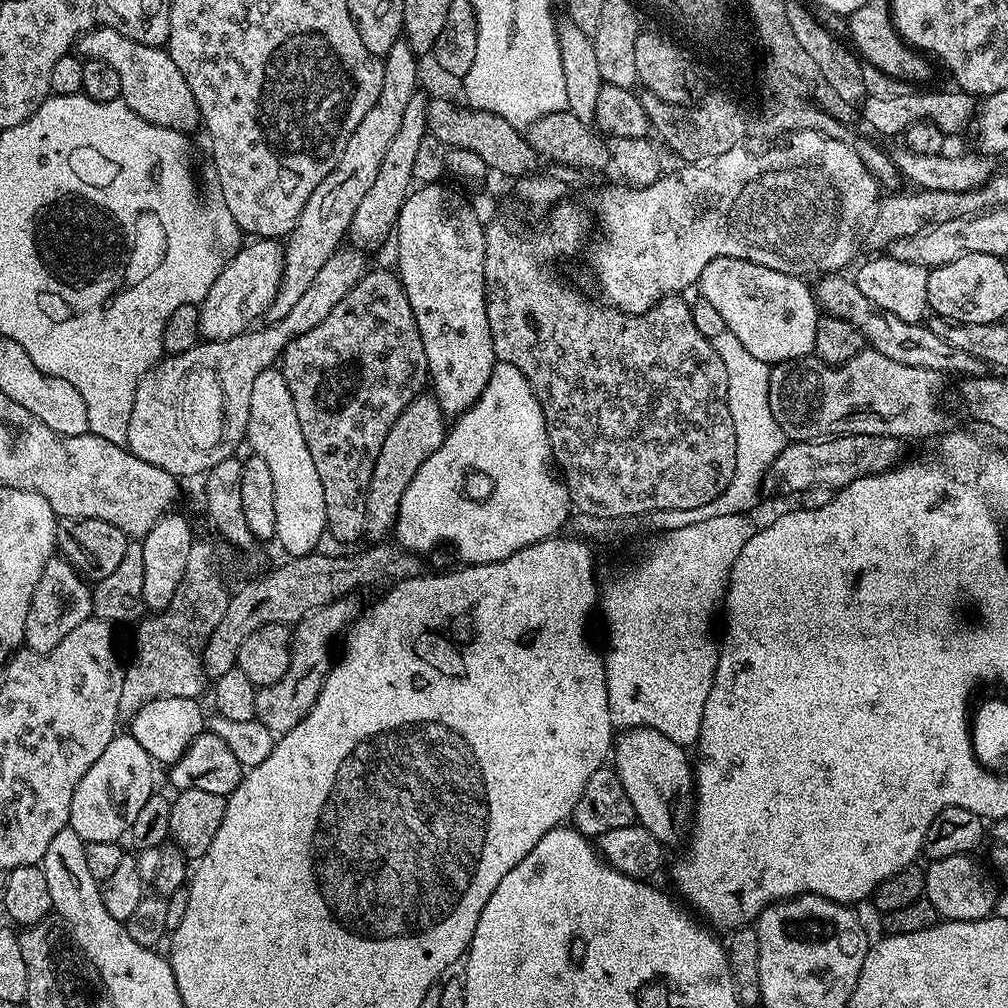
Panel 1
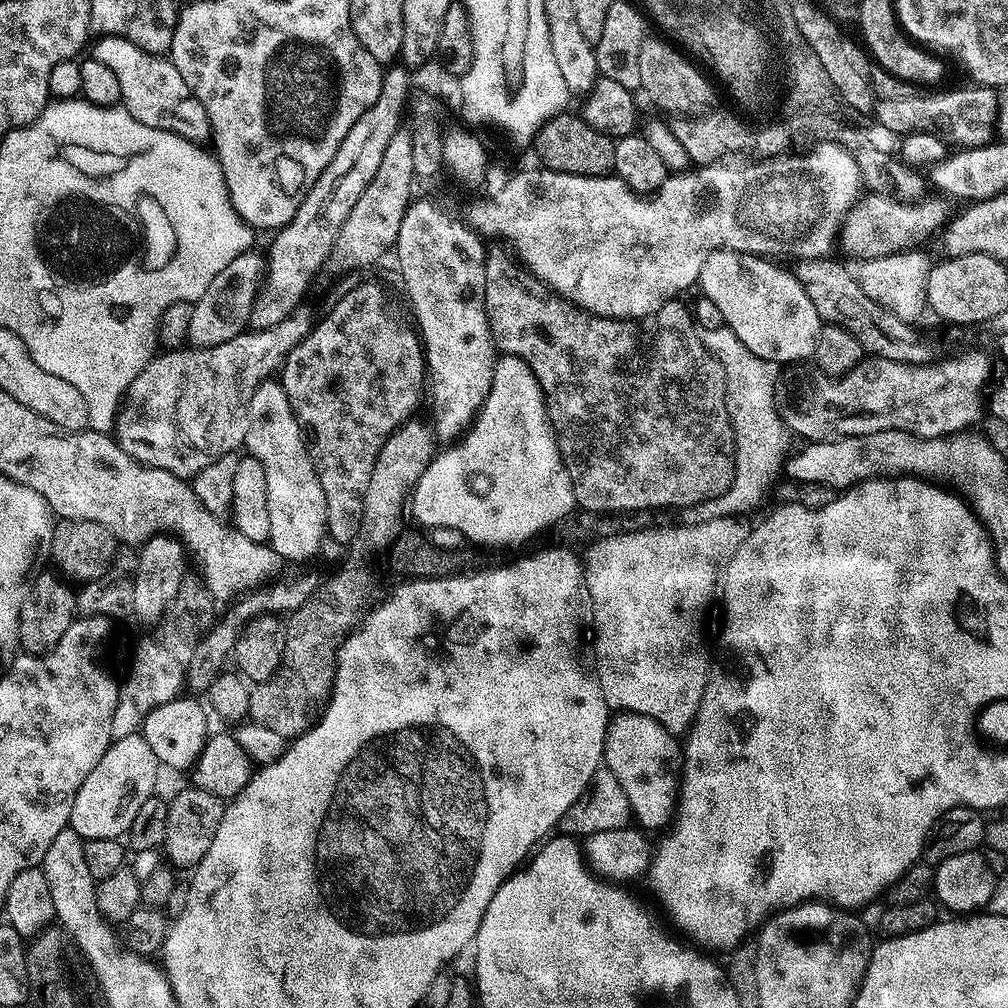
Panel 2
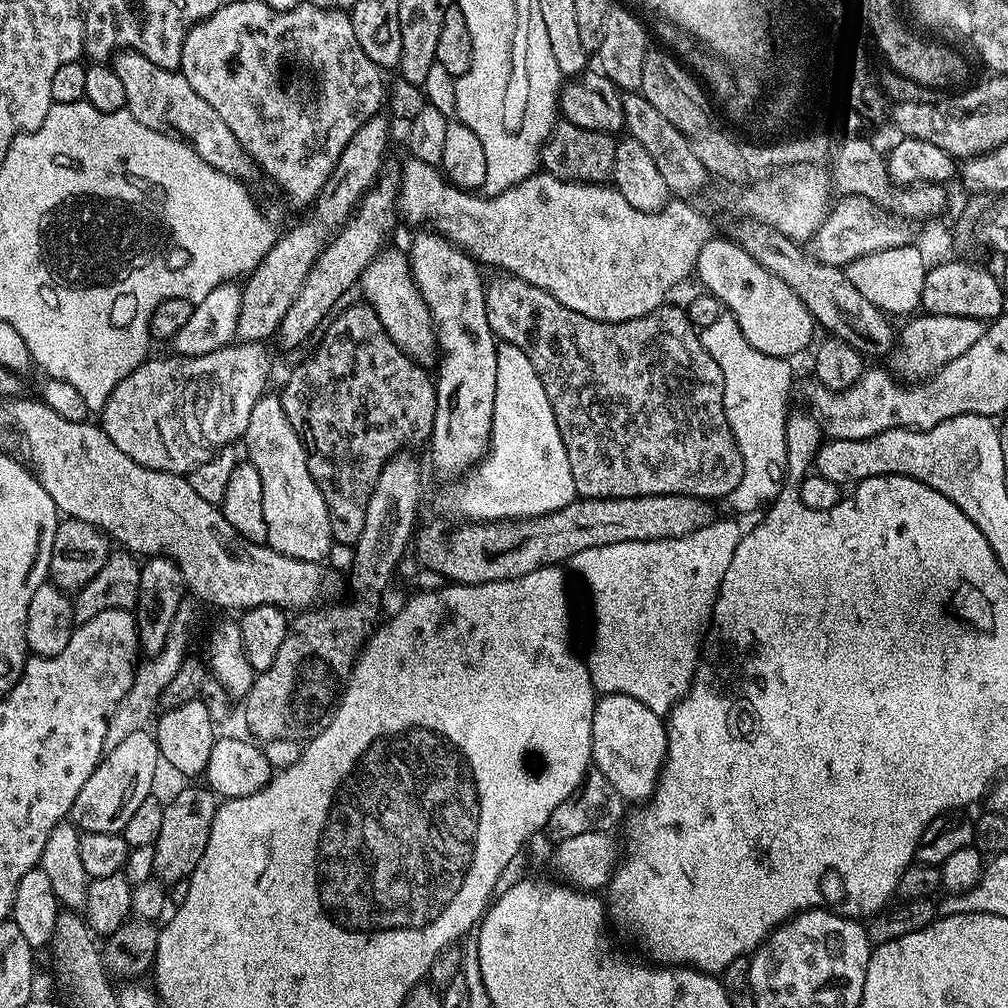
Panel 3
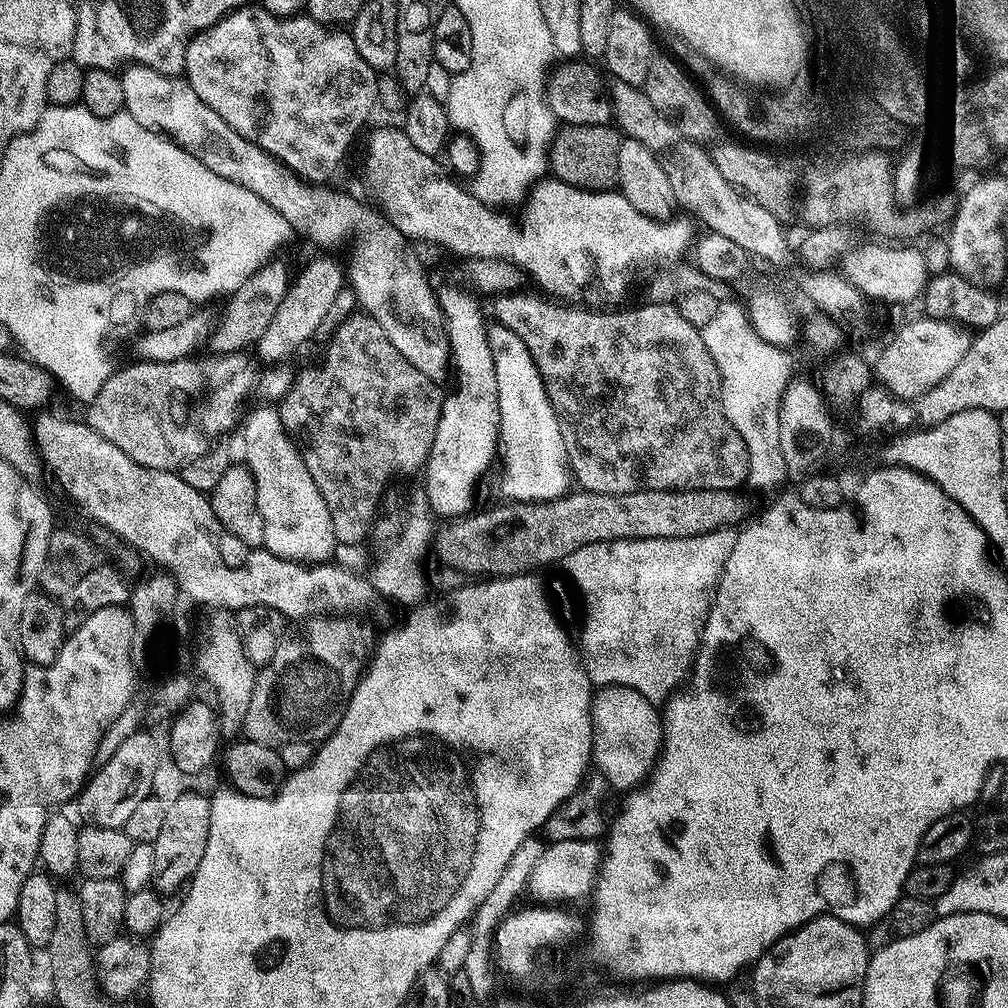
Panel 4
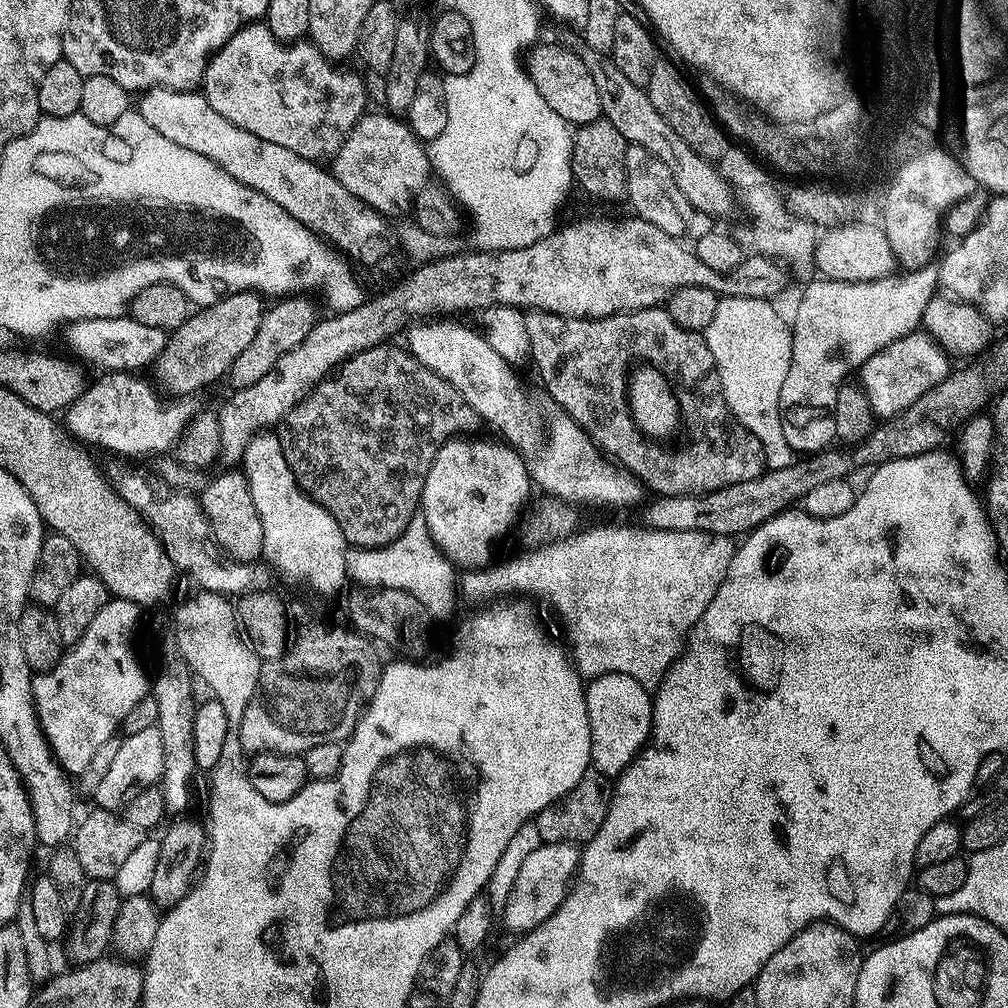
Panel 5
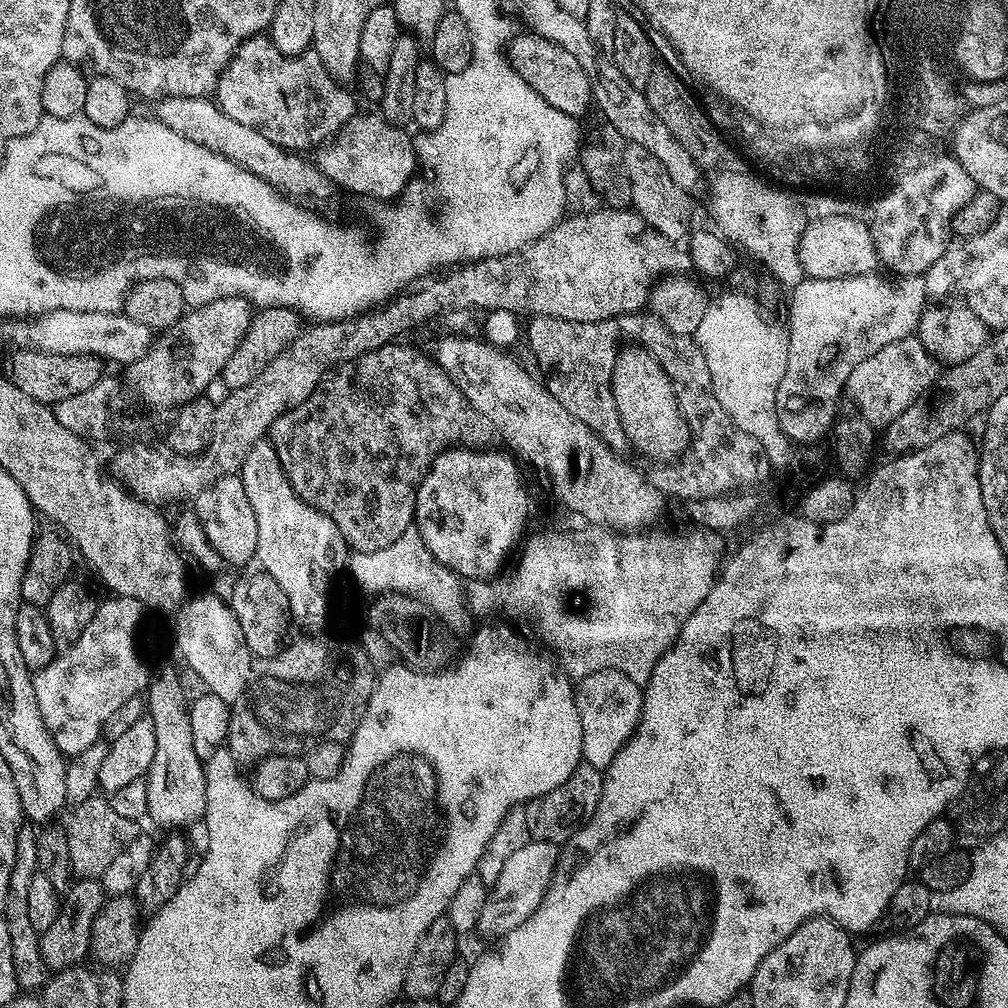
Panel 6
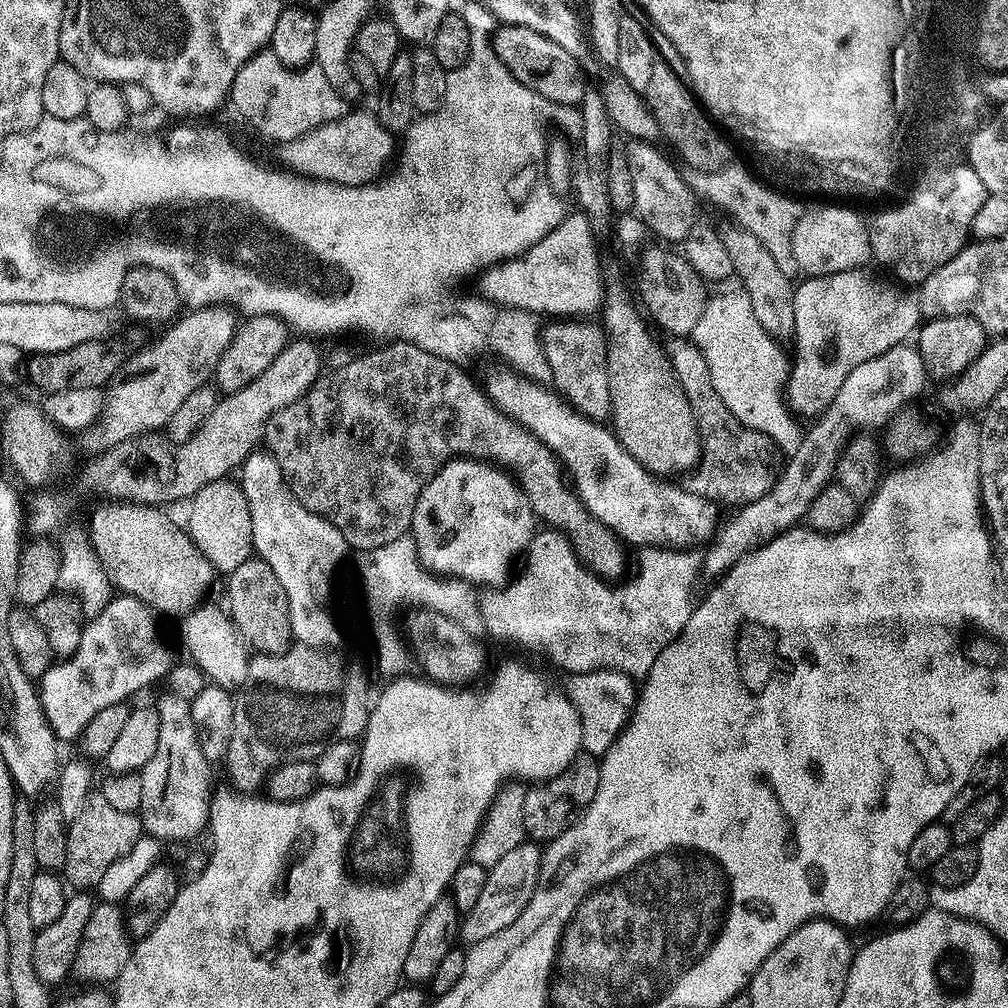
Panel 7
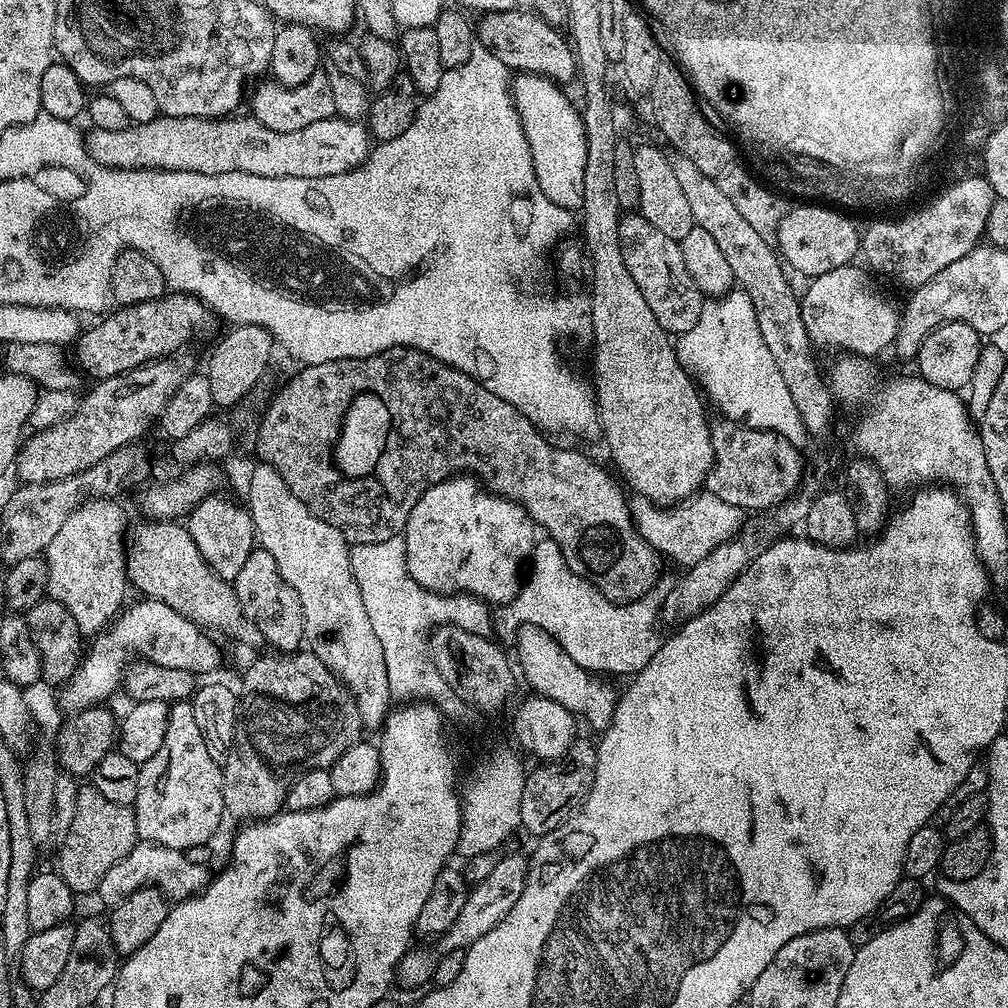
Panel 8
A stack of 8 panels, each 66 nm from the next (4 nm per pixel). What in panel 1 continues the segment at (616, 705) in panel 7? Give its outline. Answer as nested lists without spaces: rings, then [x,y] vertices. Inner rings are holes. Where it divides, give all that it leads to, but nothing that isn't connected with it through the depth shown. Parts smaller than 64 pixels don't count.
[[[628,728],[615,737],[614,767],[634,806],[635,823],[650,830],[661,845],[668,846],[676,840],[676,832],[687,829],[690,809],[694,804],[694,764],[686,753],[685,745],[675,744],[653,728]]]

